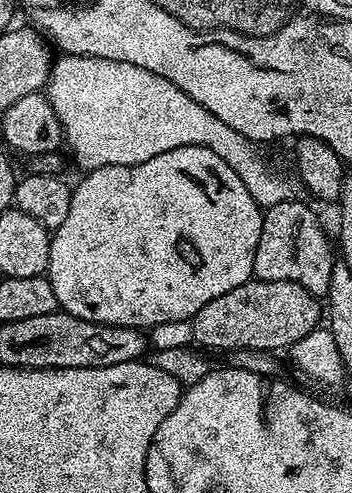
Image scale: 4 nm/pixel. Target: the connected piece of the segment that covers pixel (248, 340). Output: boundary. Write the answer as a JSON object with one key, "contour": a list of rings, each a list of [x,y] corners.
{"contour":[[[250,279],[242,285],[234,285],[227,295],[211,299],[207,307],[199,307],[191,320],[194,342],[205,349],[282,351],[299,343],[303,335],[311,335],[311,331],[322,324],[323,305],[313,293],[299,287],[299,283]]]}

